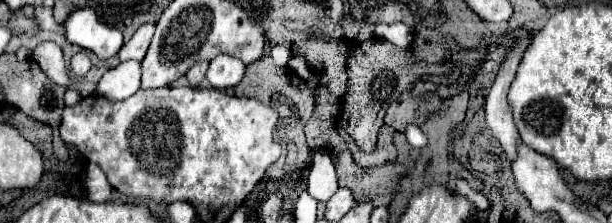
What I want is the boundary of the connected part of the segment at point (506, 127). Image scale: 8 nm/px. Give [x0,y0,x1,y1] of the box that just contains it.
[485,34,531,160]

